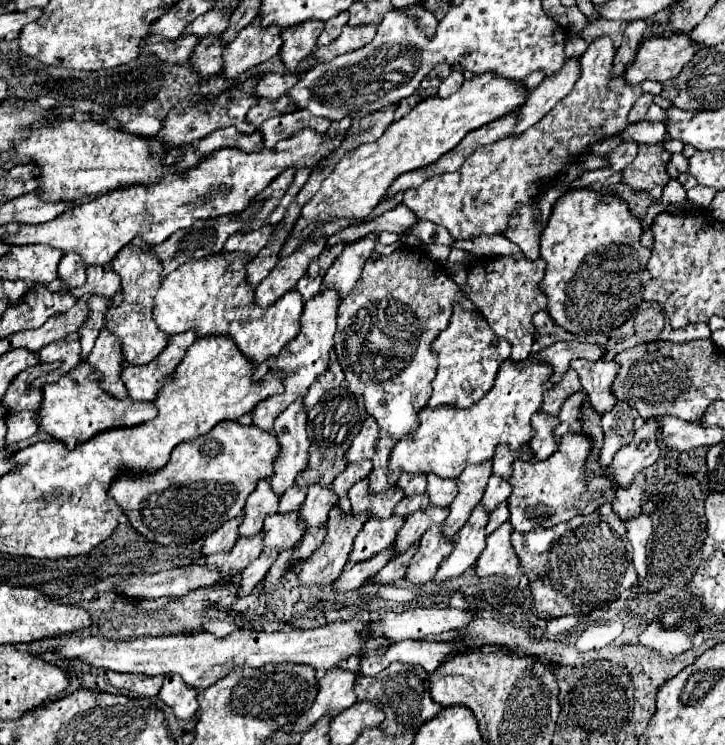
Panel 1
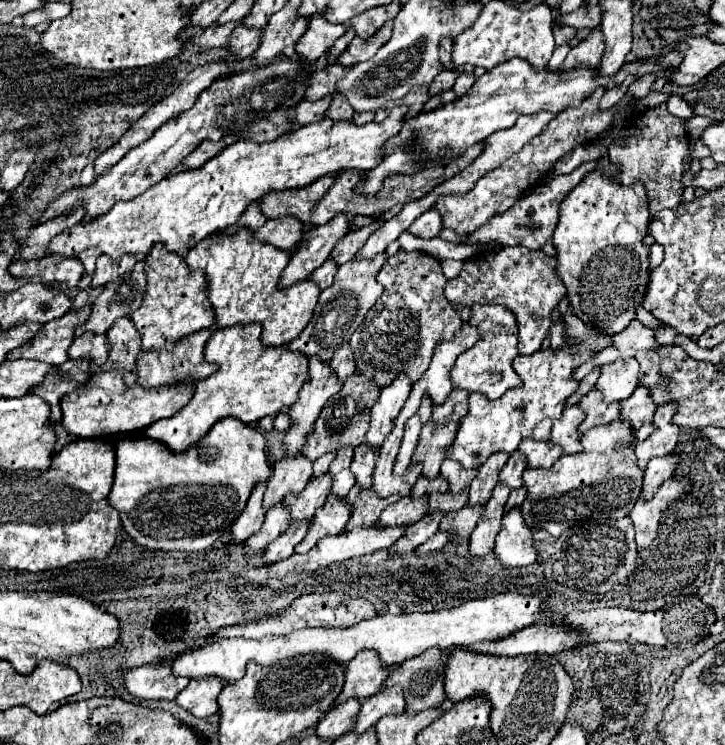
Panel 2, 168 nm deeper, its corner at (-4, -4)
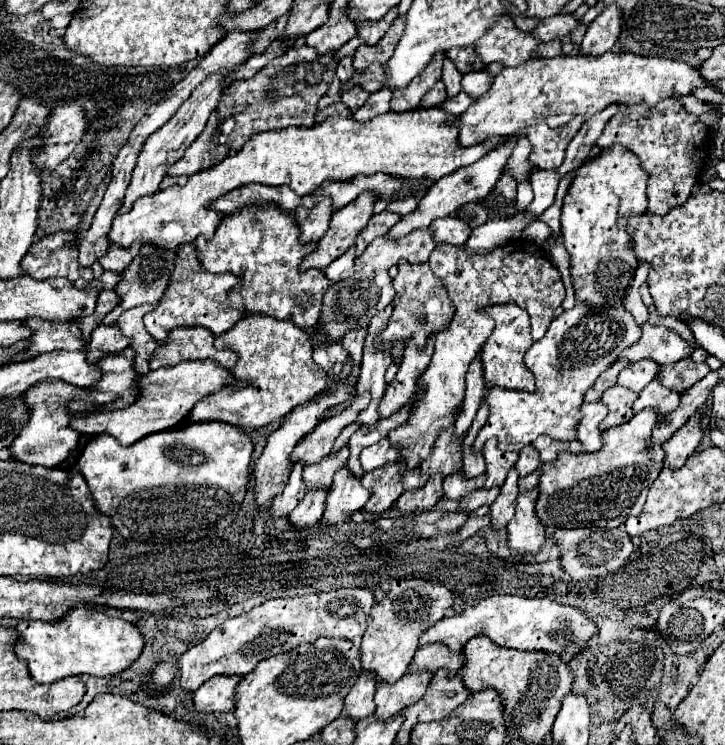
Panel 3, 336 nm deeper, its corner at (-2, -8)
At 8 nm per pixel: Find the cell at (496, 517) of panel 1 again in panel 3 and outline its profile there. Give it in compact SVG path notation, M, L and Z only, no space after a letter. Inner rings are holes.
M535 470L535 472L527 474L527 478L521 478L521 480L519 480L519 494L523 494L523 492L527 492L527 490L537 488L537 484L539 484L537 480L539 480L539 470Z

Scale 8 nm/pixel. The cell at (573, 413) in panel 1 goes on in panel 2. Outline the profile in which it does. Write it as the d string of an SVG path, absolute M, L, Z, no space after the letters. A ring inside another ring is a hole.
M593 388L581 402L581 408L585 408L585 422L581 424L581 434L585 434L587 430L601 426L601 424L609 424L613 420L617 420L621 416L621 404L619 402L605 402L601 392L597 388Z

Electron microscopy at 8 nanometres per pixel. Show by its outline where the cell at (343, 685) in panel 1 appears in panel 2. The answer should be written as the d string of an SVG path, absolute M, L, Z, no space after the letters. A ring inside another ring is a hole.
M373 650L359 652L349 664L347 664L347 676L345 676L345 688L341 692L341 698L337 698L337 704L341 704L347 698L359 698L365 700L373 694L377 694L387 680L385 662L377 656Z

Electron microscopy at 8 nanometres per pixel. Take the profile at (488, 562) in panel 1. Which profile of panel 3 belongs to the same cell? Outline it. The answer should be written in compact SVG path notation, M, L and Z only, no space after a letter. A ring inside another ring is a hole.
M537 488L517 498L515 516L507 524L507 546L511 548L511 552L537 554L545 542L543 538L545 528L533 510L535 500L537 500Z

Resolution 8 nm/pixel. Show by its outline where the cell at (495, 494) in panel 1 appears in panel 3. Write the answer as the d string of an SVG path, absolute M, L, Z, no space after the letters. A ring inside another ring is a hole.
M529 444L529 446L523 446L521 452L519 452L519 460L515 462L515 470L519 472L519 476L527 476L531 474L533 470L537 470L541 466L541 460L539 460L539 452Z

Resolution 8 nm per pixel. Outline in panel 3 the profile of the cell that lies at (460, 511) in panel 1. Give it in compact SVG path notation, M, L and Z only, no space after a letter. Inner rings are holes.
M489 440L483 448L485 464L487 464L487 480L485 488L495 488L505 482L507 472L517 462L517 452L505 452L497 448L497 440Z

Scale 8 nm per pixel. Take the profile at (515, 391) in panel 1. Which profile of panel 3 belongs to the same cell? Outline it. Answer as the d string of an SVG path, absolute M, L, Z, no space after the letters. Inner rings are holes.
M579 302L575 308L565 310L551 322L547 334L533 342L525 354L525 366L535 376L535 392L491 388L485 394L489 418L479 430L473 452L479 454L491 438L497 438L499 448L509 452L519 452L541 434L559 442L575 440L583 394L593 386L597 376L617 360L621 350L637 340L639 326L625 308L591 308Z

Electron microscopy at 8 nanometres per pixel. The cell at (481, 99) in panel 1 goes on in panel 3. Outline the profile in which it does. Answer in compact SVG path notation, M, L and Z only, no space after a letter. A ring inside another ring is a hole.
M607 52L597 58L595 56L557 56L557 58L543 58L543 60L535 58L525 64L519 64L515 68L503 68L501 74L495 76L491 88L481 98L475 98L473 104L455 118L455 126L459 128L457 140L461 146L473 146L491 136L509 136L521 128L527 128L527 126L533 126L539 122L545 122L551 128L557 128L561 124L567 124L577 114L583 114L585 118L589 118L613 102L619 102L619 104L645 102L649 106L655 106L663 98L669 98L673 94L691 94L693 88L705 86L705 84L707 82L699 76L697 68L693 68L685 62L667 60L661 56Z

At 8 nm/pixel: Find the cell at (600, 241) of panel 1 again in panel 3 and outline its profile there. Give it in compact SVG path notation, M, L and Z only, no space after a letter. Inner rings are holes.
M613 146L603 150L597 158L587 160L577 172L569 186L567 196L563 198L561 208L561 238L563 246L571 258L571 280L575 288L575 296L583 304L591 304L591 308L605 306L623 306L623 298L629 290L629 282L635 276L639 260L635 256L635 244L631 244L631 234L627 230L631 216L641 216L647 212L647 172L639 166L635 154L627 148Z

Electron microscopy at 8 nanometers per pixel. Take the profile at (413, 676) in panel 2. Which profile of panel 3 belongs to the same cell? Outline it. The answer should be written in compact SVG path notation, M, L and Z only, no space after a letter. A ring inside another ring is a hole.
M427 644L415 652L415 658L411 660L407 674L419 672L419 670L429 670L431 674L435 674L439 668L447 668L455 676L461 664L463 664L461 652L451 652L443 644Z

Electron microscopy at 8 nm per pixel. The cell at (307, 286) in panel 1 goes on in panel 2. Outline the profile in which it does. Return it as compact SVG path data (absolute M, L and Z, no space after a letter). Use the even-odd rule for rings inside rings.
M327 260L323 266L319 266L313 274L311 274L311 280L315 280L315 284L321 288L321 290L325 290L331 282L333 282L333 278L335 278L335 274L337 274L337 264L333 262L333 260Z

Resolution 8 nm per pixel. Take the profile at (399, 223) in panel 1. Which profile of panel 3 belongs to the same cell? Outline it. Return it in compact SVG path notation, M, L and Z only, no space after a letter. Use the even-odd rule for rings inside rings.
M447 216L447 218L433 220L429 228L431 228L437 244L461 246L461 244L465 244L465 240L471 234L471 228L467 226L467 222L455 218L455 216Z

